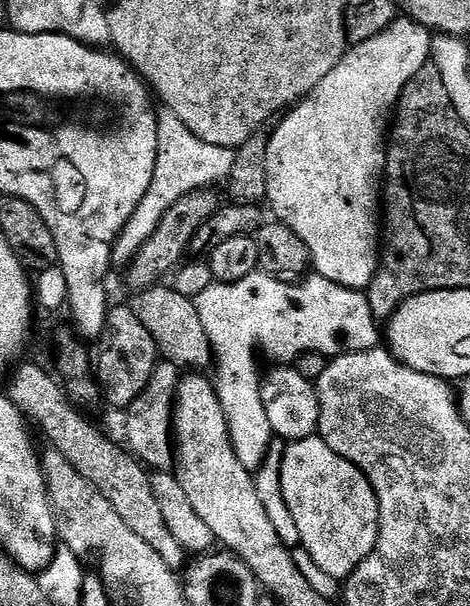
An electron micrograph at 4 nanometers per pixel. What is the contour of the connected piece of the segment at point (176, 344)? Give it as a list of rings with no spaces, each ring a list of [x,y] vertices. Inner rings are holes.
[[[156,285],[134,296],[133,306],[141,325],[145,325],[149,333],[153,333],[153,341],[158,345],[160,356],[166,362],[175,364],[179,369],[210,368],[213,363],[210,340],[206,336],[194,302],[174,290],[167,292],[161,288],[162,286]]]

